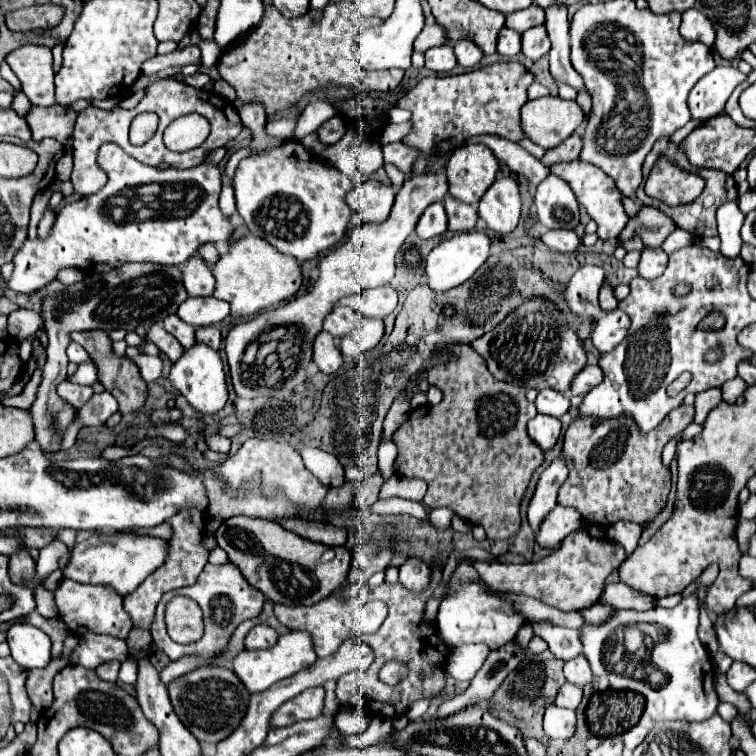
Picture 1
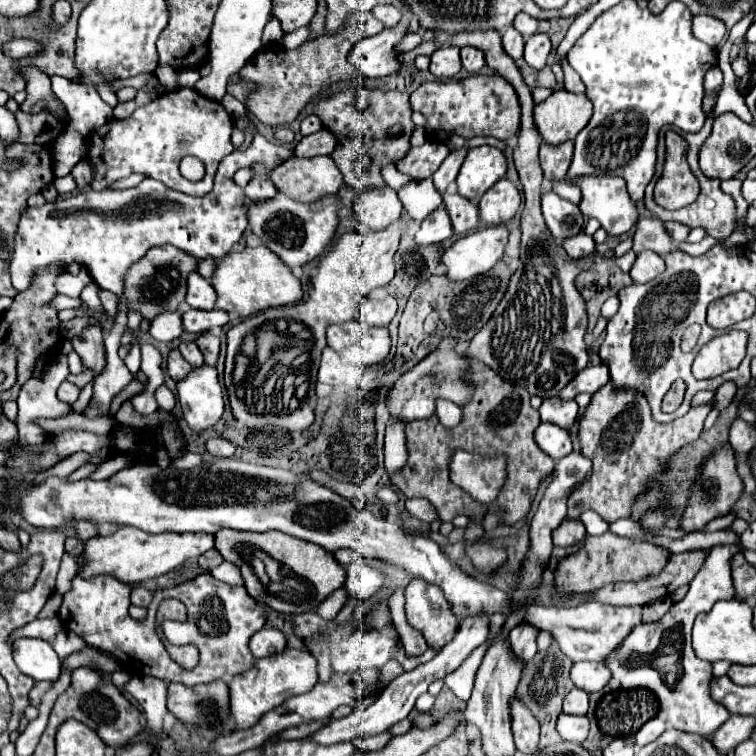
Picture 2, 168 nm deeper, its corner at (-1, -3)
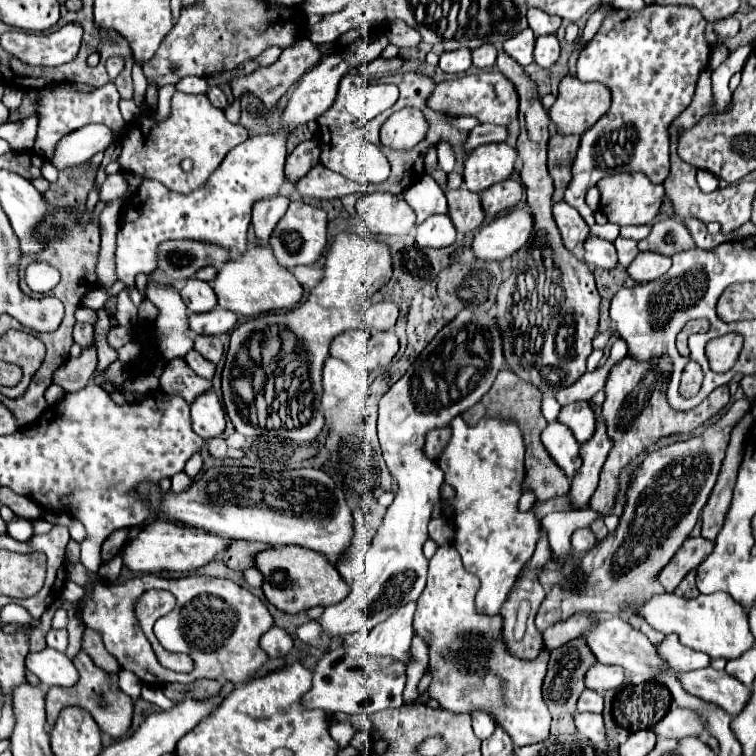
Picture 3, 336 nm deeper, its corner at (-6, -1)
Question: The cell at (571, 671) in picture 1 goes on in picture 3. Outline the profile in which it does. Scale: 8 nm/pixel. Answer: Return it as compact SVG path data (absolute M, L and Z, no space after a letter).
M596 663L586 673L586 687L596 693L604 693L611 689L618 690L622 687L623 681L624 669L618 665Z

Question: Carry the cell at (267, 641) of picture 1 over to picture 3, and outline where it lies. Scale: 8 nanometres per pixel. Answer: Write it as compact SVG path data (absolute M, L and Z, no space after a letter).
M272 627L266 635L262 635L260 647L268 653L268 657L276 659L276 657L284 657L286 653L290 653L292 647L294 647L294 641L292 641L292 637L288 635L286 629Z

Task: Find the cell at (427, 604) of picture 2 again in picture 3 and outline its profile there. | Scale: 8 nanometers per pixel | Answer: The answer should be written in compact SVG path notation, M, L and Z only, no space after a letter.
M450 545L438 547L436 555L430 559L428 583L418 599L418 609L414 615L414 633L422 637L430 649L428 669L432 671L432 681L426 689L428 697L438 701L446 711L454 715L474 711L488 713L498 727L502 727L516 747L540 743L548 737L552 715L542 699L542 683L548 671L550 651L544 647L536 659L520 659L510 655L504 635L502 635L502 615L482 615L476 611L474 597L476 597L476 577L462 567L458 551Z

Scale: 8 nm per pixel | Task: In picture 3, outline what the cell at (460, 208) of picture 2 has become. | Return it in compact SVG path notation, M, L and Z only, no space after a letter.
M460 187L456 191L448 191L448 215L456 227L456 231L468 233L476 231L484 221L484 211L480 205L480 195L468 191L466 187Z

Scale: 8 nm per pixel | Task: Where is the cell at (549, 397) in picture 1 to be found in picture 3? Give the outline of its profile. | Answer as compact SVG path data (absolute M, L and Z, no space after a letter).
M578 401L574 405L562 407L558 421L562 421L564 425L568 425L572 429L572 433L580 445L586 443L596 431L596 417L594 417L590 403L586 403L586 401Z

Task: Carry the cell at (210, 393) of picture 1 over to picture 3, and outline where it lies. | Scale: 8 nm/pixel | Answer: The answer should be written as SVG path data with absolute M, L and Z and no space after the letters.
M214 391L202 393L192 403L192 427L202 439L220 437L224 433L226 413Z

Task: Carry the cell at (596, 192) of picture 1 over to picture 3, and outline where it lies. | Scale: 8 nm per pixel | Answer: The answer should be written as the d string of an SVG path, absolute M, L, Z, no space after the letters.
M616 173L610 177L604 177L598 181L600 189L600 205L606 213L610 223L616 225L640 225L640 223L652 223L652 219L658 215L664 199L664 187L652 185L652 181L644 173Z

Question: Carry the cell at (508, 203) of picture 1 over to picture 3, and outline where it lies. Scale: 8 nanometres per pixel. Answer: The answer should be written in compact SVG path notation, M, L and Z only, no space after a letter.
M506 179L502 183L496 183L482 191L480 203L486 215L500 215L508 209L512 209L522 199L522 185L514 179Z

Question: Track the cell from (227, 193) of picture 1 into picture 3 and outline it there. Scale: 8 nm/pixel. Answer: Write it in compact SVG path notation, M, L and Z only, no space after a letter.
M324 165L312 167L310 173L302 177L300 181L296 181L294 185L300 189L304 197L310 197L310 199L336 199L336 197L344 197L350 193L368 191L364 185L348 181L346 177L326 169Z

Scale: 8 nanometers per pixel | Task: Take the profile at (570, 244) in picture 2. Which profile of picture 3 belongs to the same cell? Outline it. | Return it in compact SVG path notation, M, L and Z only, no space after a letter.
M588 237L584 243L586 249L586 263L602 269L614 269L618 265L616 257L616 247L610 241L598 239L598 237Z

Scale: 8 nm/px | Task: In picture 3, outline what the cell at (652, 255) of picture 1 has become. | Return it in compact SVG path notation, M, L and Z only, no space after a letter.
M640 253L630 265L628 275L638 283L648 283L652 279L662 277L670 269L670 257L662 257L658 253Z

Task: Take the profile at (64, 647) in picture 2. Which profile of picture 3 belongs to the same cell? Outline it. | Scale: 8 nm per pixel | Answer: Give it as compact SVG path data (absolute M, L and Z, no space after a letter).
M50 629L50 633L46 635L46 643L48 643L48 647L64 653L68 647L68 631L66 629Z

